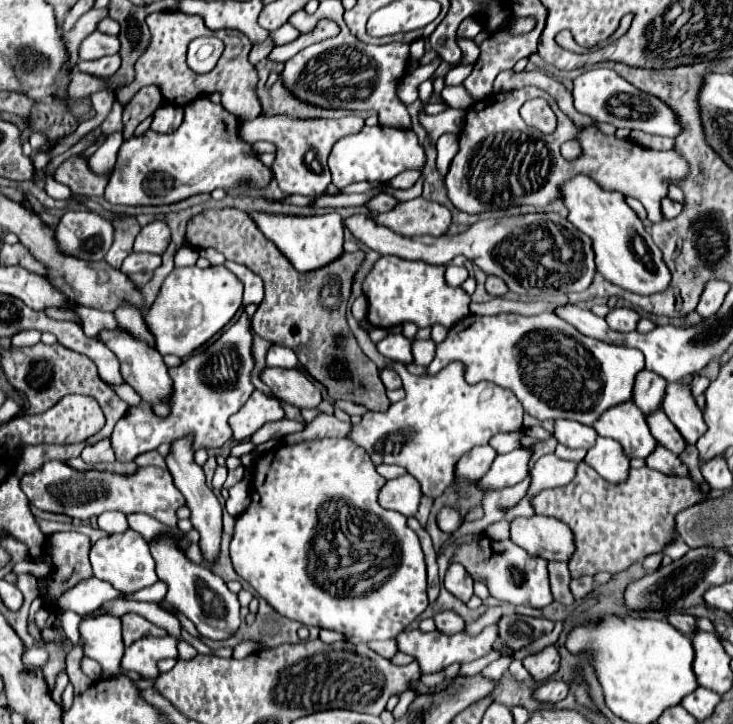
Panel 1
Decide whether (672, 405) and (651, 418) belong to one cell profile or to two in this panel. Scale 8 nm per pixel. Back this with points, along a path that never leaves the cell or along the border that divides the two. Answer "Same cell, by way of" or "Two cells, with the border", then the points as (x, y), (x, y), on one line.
Two cells, with the border (661, 409), (673, 423), (673, 426), (676, 426), (676, 429), (687, 444)

